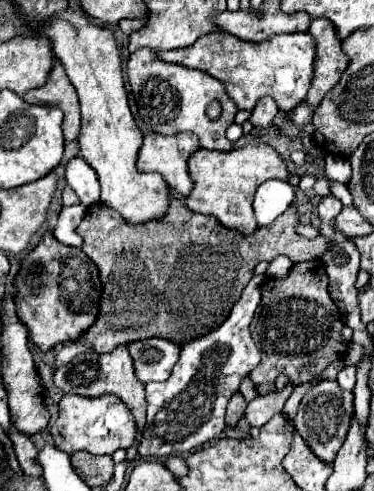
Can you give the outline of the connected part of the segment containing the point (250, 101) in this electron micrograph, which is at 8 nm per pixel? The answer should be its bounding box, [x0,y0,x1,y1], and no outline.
[154,33,316,111]

